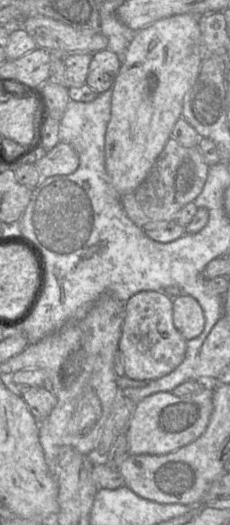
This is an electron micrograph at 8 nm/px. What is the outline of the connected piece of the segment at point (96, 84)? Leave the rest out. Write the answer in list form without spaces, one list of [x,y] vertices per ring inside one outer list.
[[[108,50],[94,52],[86,79],[86,84],[98,94],[112,89],[119,73],[121,61],[119,56]]]

